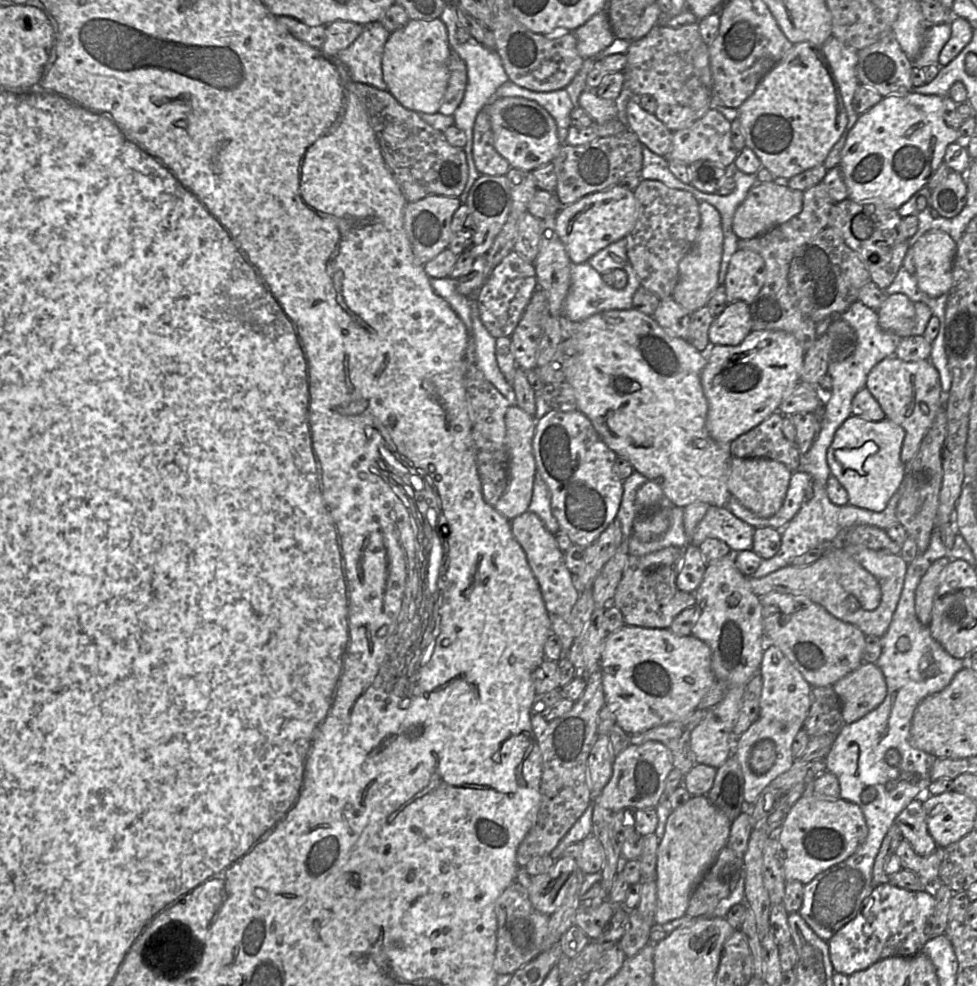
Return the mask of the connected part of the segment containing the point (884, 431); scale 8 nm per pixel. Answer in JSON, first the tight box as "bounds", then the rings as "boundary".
{"bounds":[827,415,905,512],"boundary":[[[851,415],[838,428],[827,451],[827,463],[831,475],[835,476],[847,491],[850,505],[874,512],[880,512],[886,508],[904,479],[905,464],[900,458],[904,436],[904,429],[887,418],[875,422]]]}

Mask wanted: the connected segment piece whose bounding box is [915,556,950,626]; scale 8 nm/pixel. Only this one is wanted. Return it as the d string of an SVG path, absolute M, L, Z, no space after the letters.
M947 556L933 562L921 578L915 591L916 616L924 625L928 626L931 621L933 600L937 593L938 587L943 580L944 569L949 562L950 559Z

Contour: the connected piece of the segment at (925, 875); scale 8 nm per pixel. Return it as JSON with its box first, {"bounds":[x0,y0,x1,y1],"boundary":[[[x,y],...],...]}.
{"bounds":[895,840,943,886],"boundary":[[[902,840],[895,851],[900,859],[902,869],[917,874],[922,881],[931,886],[939,882],[940,866],[943,860],[943,849],[937,848],[929,856],[919,856],[907,840]]]}

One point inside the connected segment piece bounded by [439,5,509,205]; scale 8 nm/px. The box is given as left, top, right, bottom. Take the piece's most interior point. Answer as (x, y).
(485, 73)

